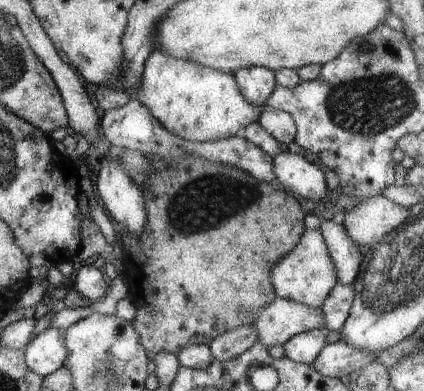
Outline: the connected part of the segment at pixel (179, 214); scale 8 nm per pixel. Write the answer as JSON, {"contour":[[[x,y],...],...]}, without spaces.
{"contour":[[[185,155],[178,157],[174,161],[167,161],[156,156],[151,158],[151,176],[147,179],[147,184],[142,187],[145,200],[147,221],[145,229],[138,234],[118,230],[118,243],[123,248],[123,263],[125,264],[123,274],[125,283],[129,288],[128,300],[137,308],[137,314],[131,322],[132,326],[139,334],[140,342],[150,354],[157,352],[171,352],[175,355],[186,345],[191,344],[210,344],[210,341],[226,331],[244,325],[253,325],[260,311],[268,306],[275,299],[274,287],[271,281],[271,272],[276,263],[286,256],[297,244],[305,231],[304,217],[305,210],[292,194],[285,193],[283,190],[274,188],[271,184],[264,181],[257,181],[250,173],[242,169],[224,163],[213,163],[205,158],[196,155]]]}

